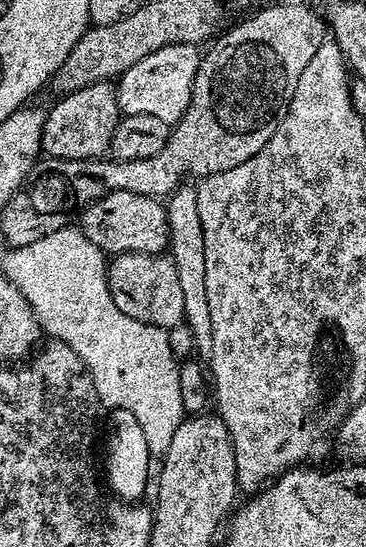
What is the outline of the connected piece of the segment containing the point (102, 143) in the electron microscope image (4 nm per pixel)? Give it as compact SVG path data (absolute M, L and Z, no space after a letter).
M101 82L87 85L77 92L62 94L58 103L48 108L41 134L41 149L51 159L96 159L110 150L113 134L123 116L117 103L117 88L112 82Z

